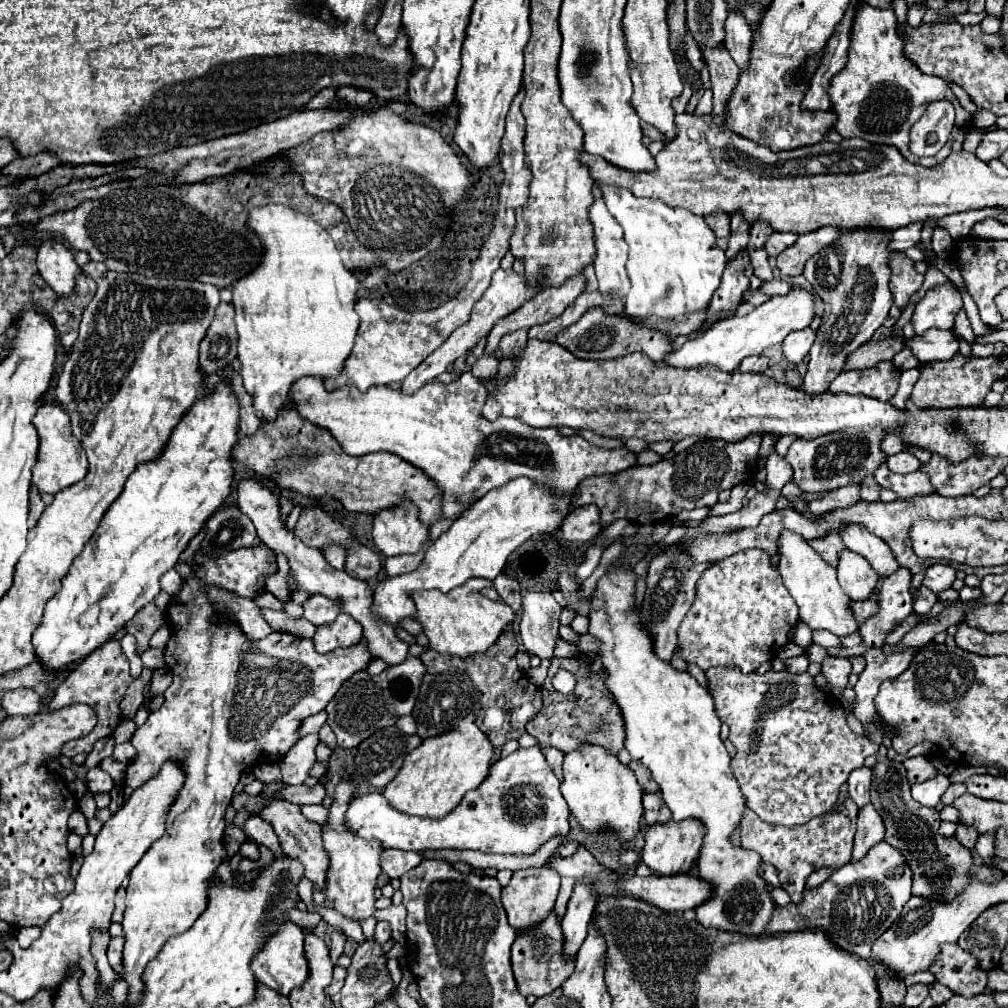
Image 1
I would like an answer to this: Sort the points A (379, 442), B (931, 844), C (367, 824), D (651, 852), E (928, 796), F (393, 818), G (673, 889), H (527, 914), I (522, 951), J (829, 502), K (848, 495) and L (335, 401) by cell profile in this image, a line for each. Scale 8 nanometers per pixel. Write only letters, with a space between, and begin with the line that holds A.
A L
B
C F
D
E
G
H
I
J K

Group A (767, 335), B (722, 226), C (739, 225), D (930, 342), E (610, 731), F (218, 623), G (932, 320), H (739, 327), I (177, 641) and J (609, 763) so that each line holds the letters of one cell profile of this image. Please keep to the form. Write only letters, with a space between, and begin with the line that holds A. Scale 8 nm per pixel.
A H
B
C
D
E
F I
G
J

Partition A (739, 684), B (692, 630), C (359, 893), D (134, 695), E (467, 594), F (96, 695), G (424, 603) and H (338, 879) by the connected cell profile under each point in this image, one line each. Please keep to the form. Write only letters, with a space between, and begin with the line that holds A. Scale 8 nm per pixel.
A
B
C H
D
E G
F

